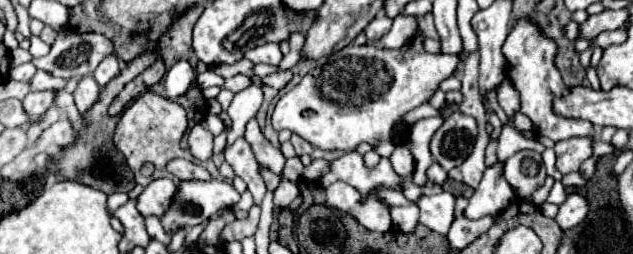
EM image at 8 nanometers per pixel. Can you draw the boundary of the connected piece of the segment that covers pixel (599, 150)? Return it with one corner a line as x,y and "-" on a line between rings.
523,19
519,21
511,33
507,35
505,39
505,45
503,45
503,55
509,63
509,79
513,81
513,85
517,87
517,91
521,93
521,113
525,113
533,125
535,125
535,133
543,135
543,137
549,137
553,139
555,143
557,141
563,141
563,139
571,139
571,137
589,137
593,141
593,155
591,159
585,161
585,167
581,173
587,181
595,175
595,167
597,167
597,159
603,157
603,155
611,155
613,153
613,145
611,143
603,143
599,139
593,139
595,137
595,125
593,123
587,123
583,119
569,119
569,117
563,117
563,115
555,115
553,111
553,99
563,95
565,91
565,85
561,81
561,73
557,71
553,59
555,59
555,43
551,39
547,39
541,29
531,23
529,19

